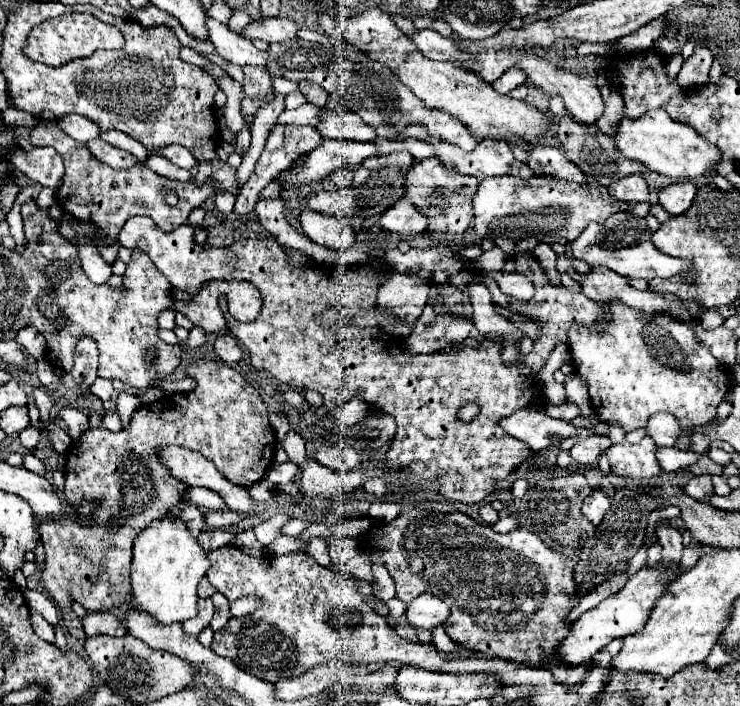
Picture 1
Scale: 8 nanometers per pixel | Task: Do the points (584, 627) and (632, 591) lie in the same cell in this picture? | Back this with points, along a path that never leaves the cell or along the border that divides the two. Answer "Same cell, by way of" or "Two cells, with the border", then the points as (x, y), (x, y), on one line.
Same cell, by way of (610, 606)

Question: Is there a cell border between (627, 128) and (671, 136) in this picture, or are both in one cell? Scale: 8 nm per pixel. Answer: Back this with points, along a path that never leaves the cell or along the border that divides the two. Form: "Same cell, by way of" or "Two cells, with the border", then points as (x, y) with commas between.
Same cell, by way of (649, 129)

